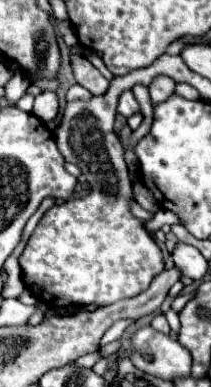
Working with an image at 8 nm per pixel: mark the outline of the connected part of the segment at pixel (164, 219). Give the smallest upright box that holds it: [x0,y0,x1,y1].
[143,209,179,233]

